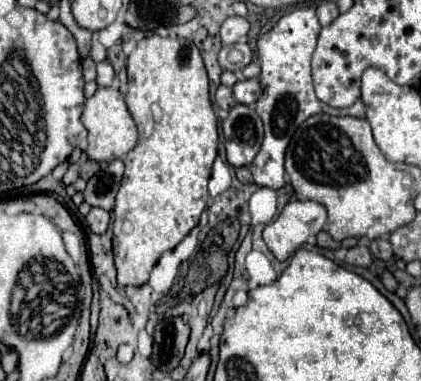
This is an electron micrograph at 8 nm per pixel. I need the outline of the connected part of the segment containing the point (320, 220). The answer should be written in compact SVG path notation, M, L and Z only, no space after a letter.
M290 201L282 213L266 225L264 243L276 259L286 261L310 235L326 227L326 207L316 201Z

